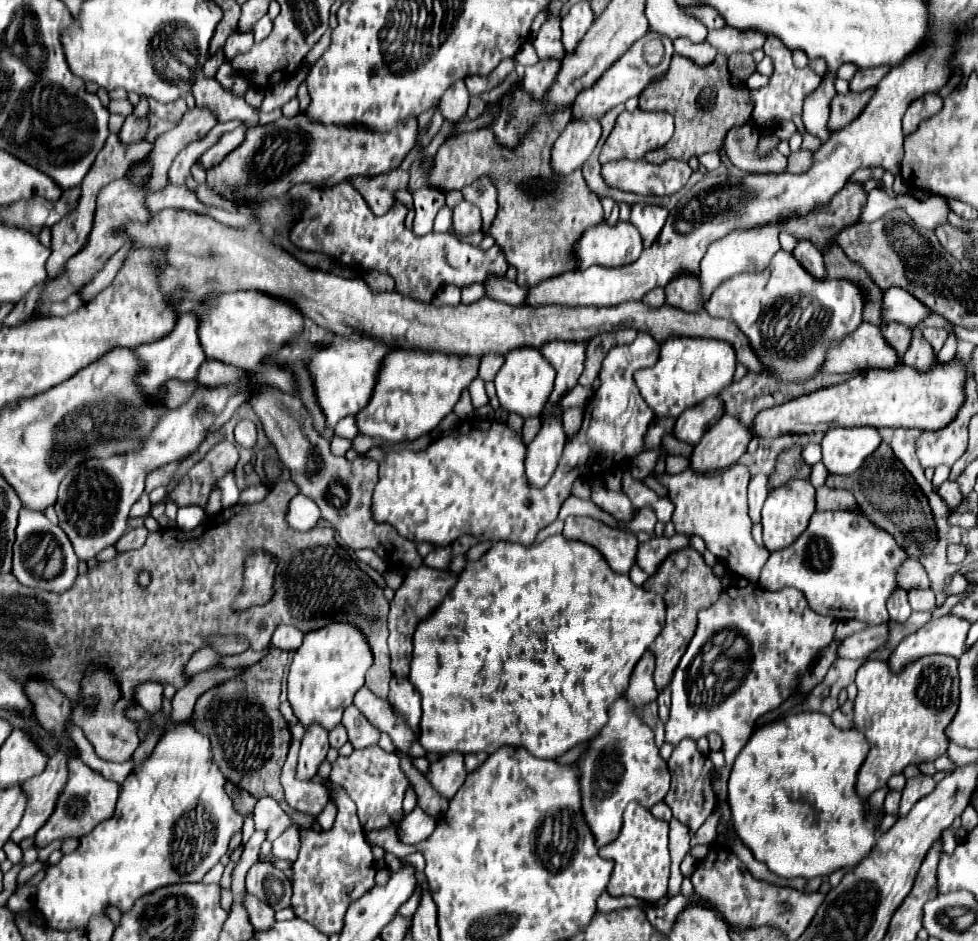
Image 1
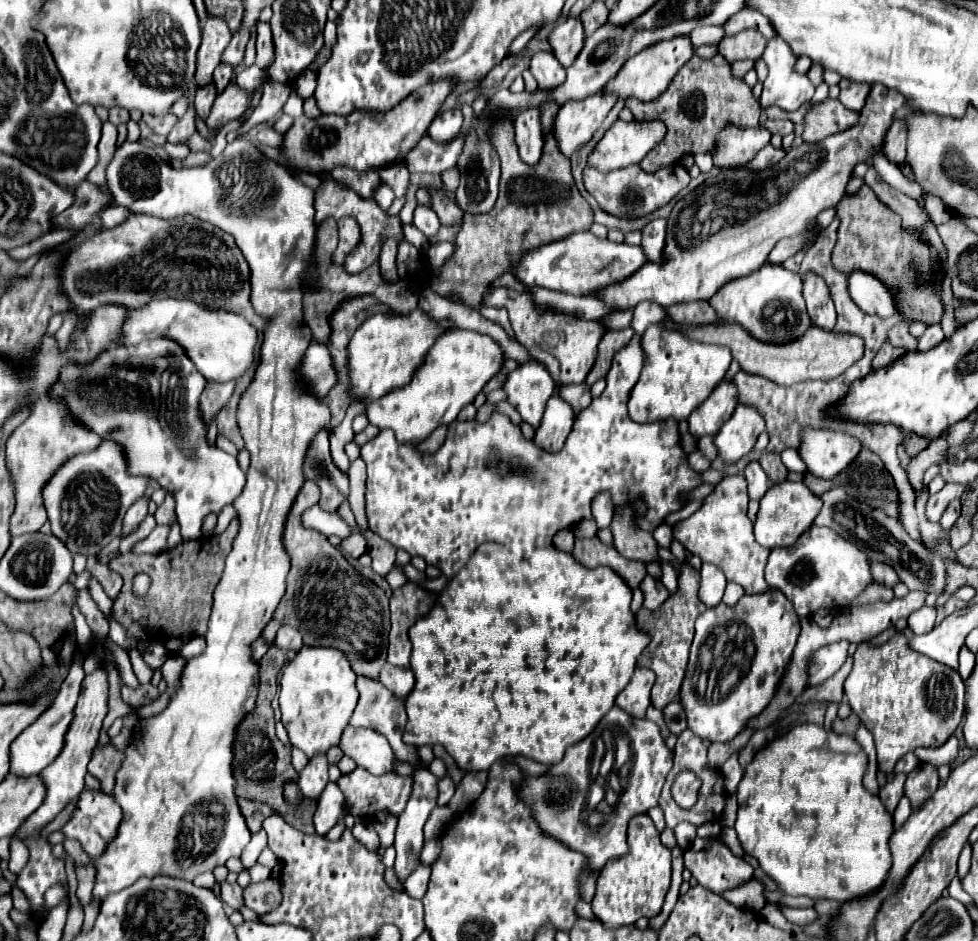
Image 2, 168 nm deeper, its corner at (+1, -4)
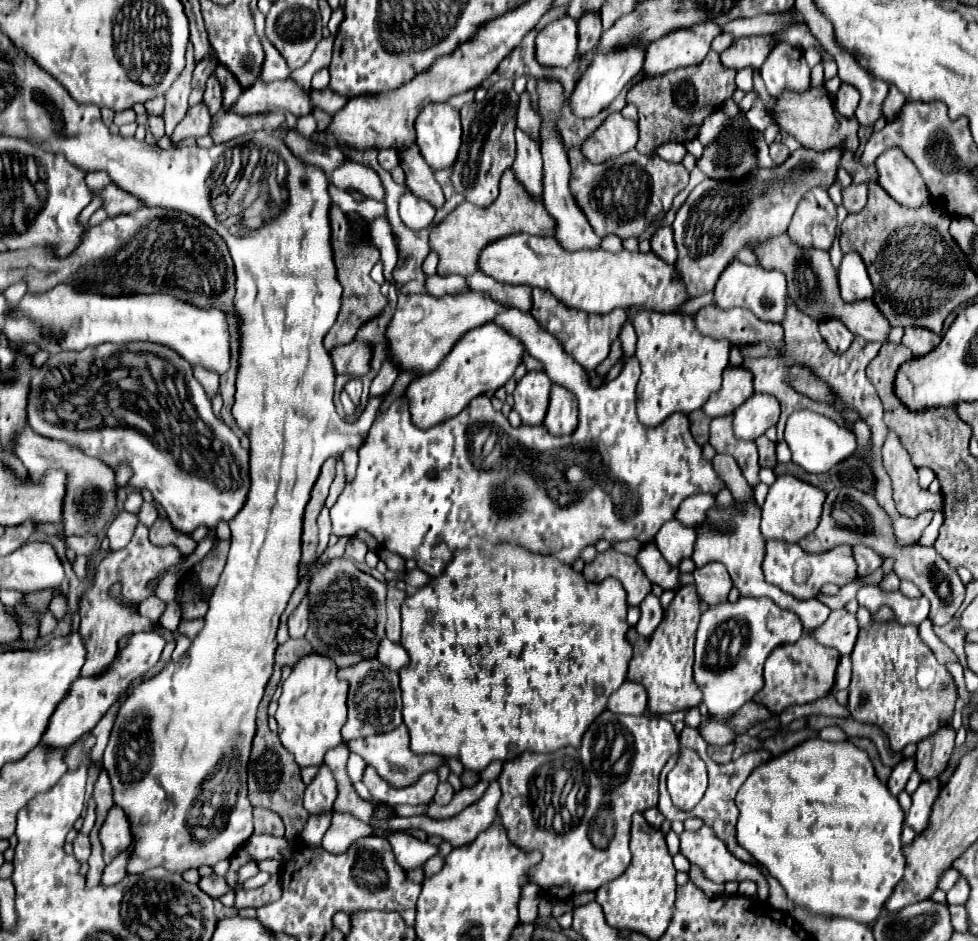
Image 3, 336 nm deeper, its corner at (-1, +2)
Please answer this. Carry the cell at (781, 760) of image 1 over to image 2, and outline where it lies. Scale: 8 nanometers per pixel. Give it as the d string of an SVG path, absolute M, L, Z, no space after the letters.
M806 723L774 739L766 749L756 753L754 761L746 767L744 779L736 791L736 833L744 851L758 859L762 871L768 873L786 895L846 903L856 897L872 895L886 883L892 867L888 841L894 833L894 821L878 795L870 793L862 783L866 763L866 753L856 739Z

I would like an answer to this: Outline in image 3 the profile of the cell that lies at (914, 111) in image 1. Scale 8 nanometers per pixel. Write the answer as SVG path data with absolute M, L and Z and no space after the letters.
M898 147L886 149L876 159L878 169L878 183L882 189L894 197L900 205L918 209L930 201L930 193L912 161L904 155L904 151Z

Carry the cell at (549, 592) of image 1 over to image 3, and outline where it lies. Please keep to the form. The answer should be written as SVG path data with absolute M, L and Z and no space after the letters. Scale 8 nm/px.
M496 545L490 549L462 549L454 555L452 563L440 577L430 579L428 585L420 587L416 593L406 597L402 607L402 641L400 645L410 655L410 665L400 671L402 689L402 717L410 733L410 749L414 753L436 753L442 757L458 759L464 769L480 773L488 763L500 759L508 761L520 751L530 753L552 753L562 747L578 747L584 731L592 721L606 709L610 695L626 681L628 661L632 659L632 643L626 639L626 591L622 583L614 577L602 583L586 581L582 573L574 571L570 565L558 561L554 555L532 553L528 549L512 545Z

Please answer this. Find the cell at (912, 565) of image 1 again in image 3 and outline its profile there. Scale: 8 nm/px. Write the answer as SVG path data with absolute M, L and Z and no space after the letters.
M856 545L854 547L854 557L856 557L856 563L858 563L858 573L860 575L868 575L872 571L876 571L878 567L882 567L882 557L868 549L866 545Z

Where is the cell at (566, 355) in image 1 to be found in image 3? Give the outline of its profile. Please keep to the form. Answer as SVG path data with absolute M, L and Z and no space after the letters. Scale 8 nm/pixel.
M532 289L532 315L536 321L552 333L552 337L558 339L558 343L564 347L564 351L586 371L594 371L598 363L602 363L610 351L610 343L618 337L622 323L628 319L624 309L614 309L606 315L596 313L584 313L572 307L566 307L560 299L556 299L552 293L542 289Z

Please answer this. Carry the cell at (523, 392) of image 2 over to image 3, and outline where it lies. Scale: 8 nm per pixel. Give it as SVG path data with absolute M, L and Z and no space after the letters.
M528 371L514 389L514 409L520 413L524 425L540 425L544 421L546 409L548 409L548 393L550 393L552 381L544 371Z

